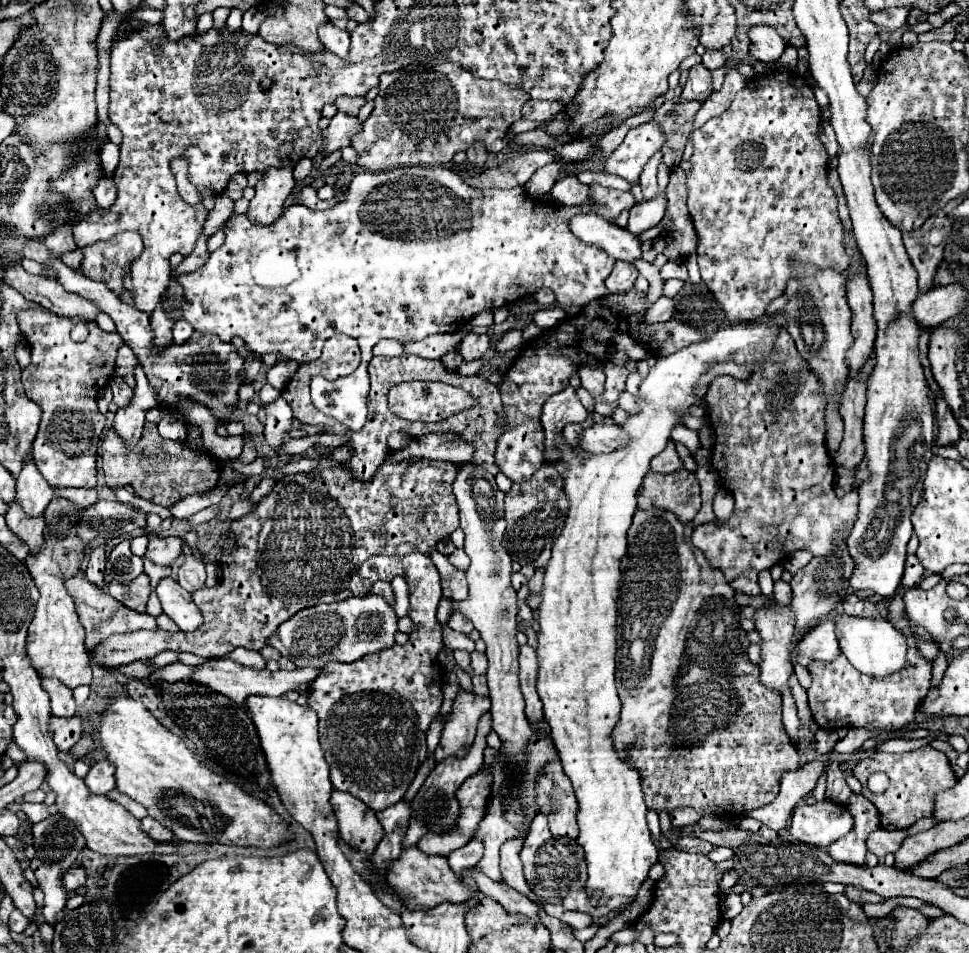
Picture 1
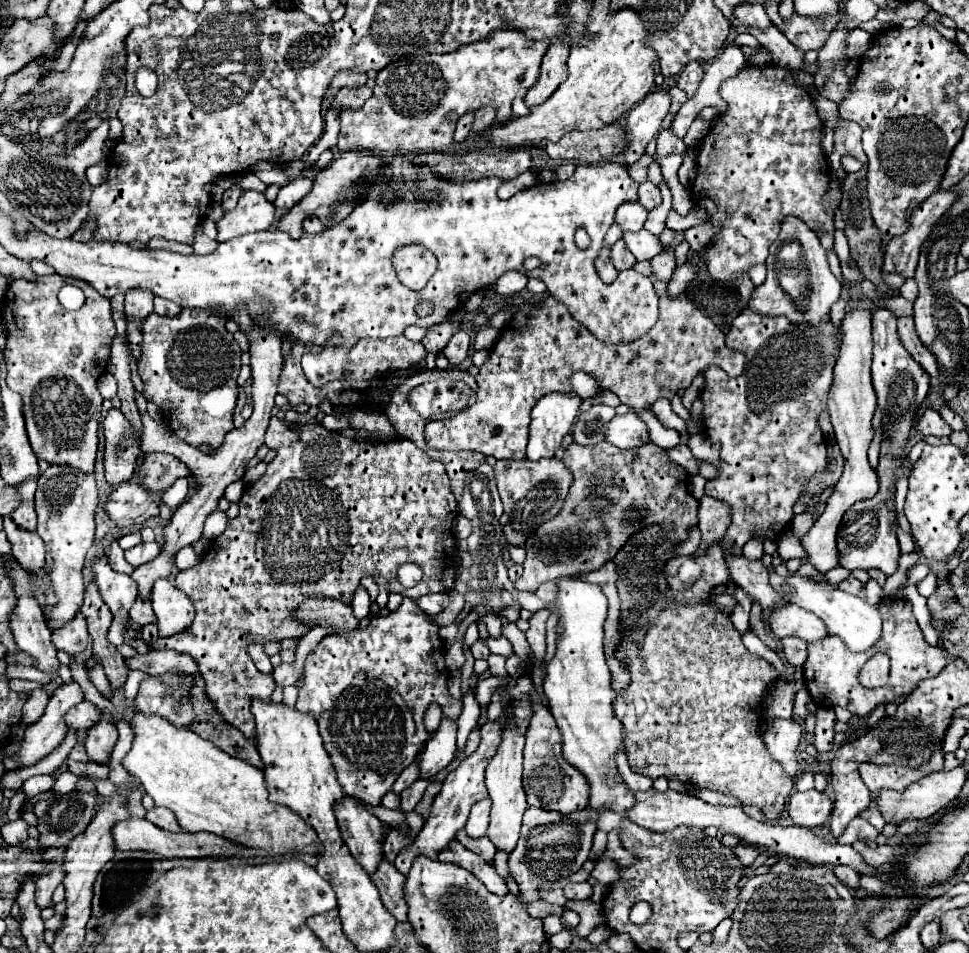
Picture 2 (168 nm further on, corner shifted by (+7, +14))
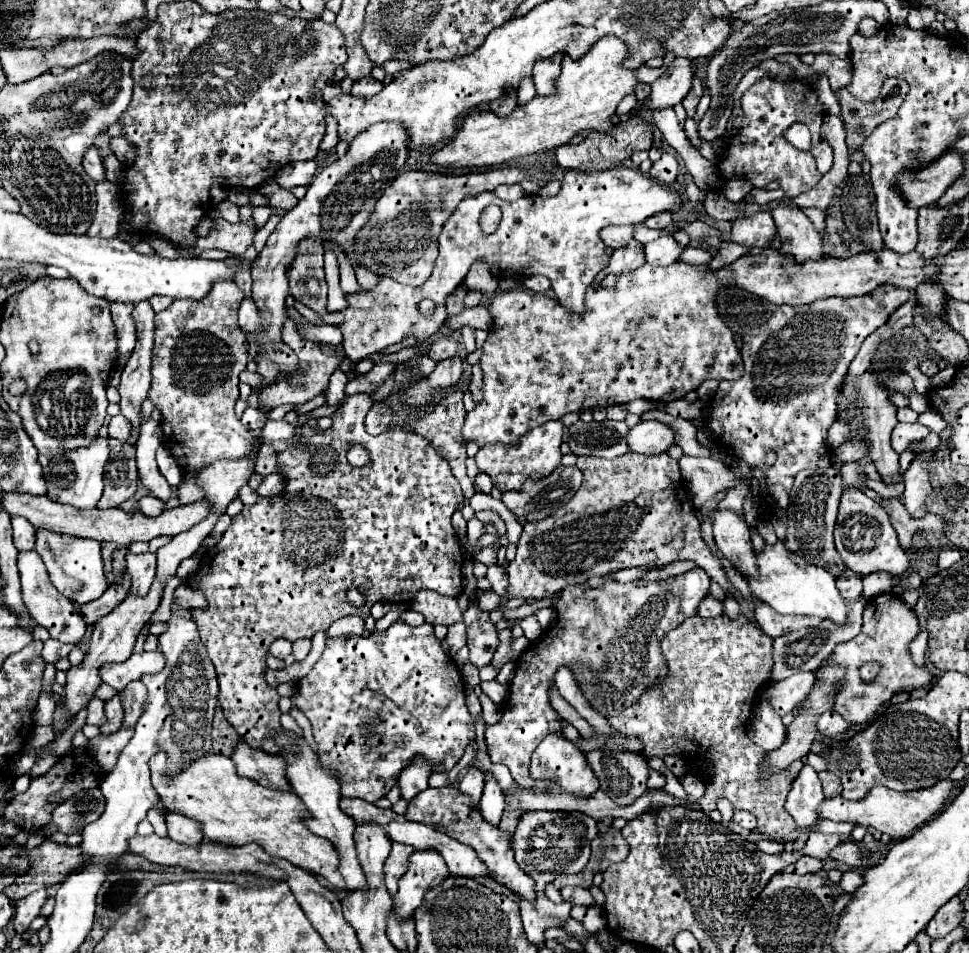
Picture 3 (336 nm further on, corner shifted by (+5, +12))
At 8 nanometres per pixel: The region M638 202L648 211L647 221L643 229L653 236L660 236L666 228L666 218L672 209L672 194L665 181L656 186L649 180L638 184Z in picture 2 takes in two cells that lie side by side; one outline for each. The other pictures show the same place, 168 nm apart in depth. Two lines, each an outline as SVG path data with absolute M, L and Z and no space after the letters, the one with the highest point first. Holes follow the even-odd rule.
M649 180L641 182L638 184L638 202L641 202L647 211L654 210L662 202L660 188Z
M662 181L658 187L660 188L662 202L654 210L648 211L647 221L643 225L643 229L656 237L660 236L661 232L665 230L666 218L672 209L672 194L666 182Z

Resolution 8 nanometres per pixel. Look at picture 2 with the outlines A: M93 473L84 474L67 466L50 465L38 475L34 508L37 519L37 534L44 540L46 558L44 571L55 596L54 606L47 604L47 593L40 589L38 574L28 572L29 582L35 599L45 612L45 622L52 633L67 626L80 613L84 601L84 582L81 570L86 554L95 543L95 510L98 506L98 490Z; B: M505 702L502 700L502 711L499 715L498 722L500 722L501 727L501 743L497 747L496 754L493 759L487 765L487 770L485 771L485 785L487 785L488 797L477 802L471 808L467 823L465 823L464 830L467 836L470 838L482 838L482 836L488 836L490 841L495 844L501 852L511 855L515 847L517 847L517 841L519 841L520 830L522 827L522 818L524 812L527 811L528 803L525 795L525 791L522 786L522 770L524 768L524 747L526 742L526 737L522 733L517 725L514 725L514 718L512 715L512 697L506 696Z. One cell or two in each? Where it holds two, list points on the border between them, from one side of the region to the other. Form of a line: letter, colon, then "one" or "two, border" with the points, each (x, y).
A: one
B: two, border (488, 797), (491, 804), (486, 835)

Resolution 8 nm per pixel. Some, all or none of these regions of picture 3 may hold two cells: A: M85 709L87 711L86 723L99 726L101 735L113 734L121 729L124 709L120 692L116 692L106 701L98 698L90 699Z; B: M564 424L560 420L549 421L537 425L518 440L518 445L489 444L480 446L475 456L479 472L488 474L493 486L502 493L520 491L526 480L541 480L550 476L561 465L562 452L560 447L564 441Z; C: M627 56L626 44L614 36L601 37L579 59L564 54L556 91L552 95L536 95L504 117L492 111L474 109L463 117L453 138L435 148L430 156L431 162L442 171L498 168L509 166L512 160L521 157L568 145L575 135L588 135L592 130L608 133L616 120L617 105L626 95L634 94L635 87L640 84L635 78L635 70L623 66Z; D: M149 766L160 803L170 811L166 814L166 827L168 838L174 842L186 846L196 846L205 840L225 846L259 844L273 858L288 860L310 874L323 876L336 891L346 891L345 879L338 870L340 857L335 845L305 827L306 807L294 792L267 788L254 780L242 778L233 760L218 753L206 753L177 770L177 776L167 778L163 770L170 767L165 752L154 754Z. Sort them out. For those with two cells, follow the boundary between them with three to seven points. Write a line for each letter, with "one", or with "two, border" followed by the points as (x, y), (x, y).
A: two, border (104, 701), (105, 722), (99, 726)
B: one
C: one
D: two, border (170, 812), (178, 812), (195, 819), (200, 824), (201, 834), (205, 839)

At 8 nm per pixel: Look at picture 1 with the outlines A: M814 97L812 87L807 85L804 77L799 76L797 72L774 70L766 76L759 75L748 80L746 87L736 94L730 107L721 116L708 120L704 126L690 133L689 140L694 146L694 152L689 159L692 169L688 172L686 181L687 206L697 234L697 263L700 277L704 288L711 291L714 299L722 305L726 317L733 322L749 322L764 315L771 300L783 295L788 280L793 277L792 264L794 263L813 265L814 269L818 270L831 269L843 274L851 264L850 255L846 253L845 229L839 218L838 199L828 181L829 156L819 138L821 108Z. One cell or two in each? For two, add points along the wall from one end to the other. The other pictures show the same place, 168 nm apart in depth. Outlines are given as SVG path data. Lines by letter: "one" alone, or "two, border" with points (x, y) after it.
A: one

